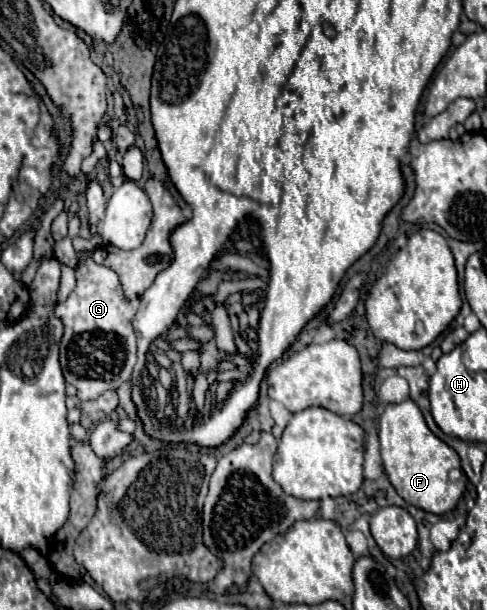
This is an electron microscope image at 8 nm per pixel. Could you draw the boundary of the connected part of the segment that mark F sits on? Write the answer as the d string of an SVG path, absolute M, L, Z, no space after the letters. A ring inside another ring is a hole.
M412 400L386 406L386 410L380 414L378 438L386 474L394 484L396 492L408 504L438 516L454 510L466 488L468 478L466 474L462 480L450 478L450 470L460 470L460 458L448 444L444 444L438 436L432 434L420 408Z

